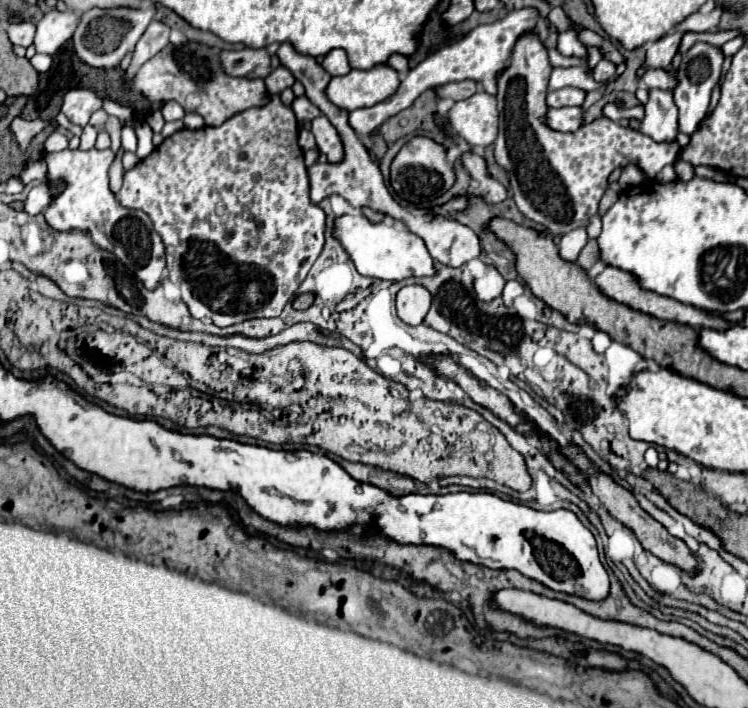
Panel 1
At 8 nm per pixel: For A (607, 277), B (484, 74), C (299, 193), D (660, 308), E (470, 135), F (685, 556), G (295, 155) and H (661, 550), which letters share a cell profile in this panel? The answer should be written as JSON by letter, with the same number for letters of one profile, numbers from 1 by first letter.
{"A":1,"B":2,"C":3,"D":1,"E":4,"F":5,"G":3,"H":5}

